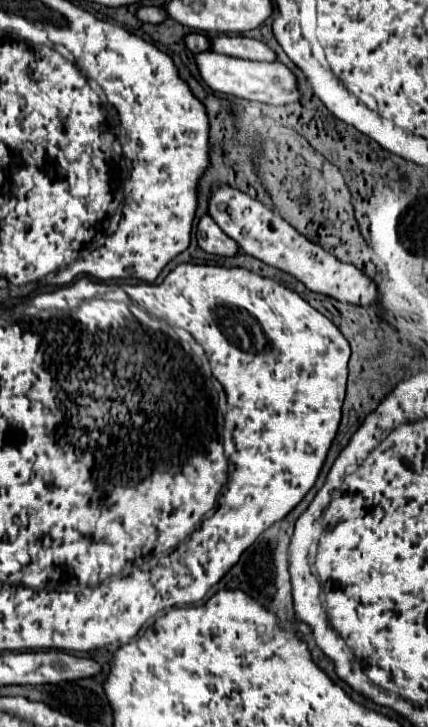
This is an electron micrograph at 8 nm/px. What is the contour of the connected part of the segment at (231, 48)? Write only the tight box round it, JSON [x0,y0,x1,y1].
[210,36,276,62]

